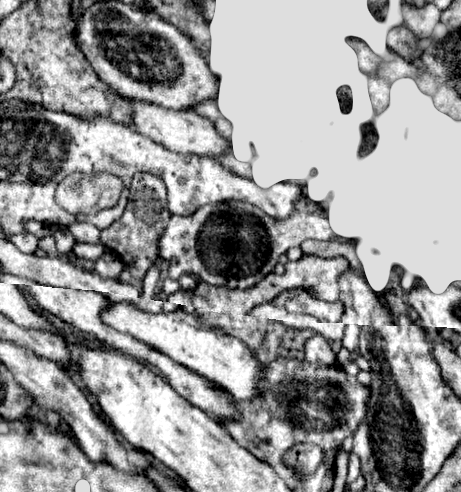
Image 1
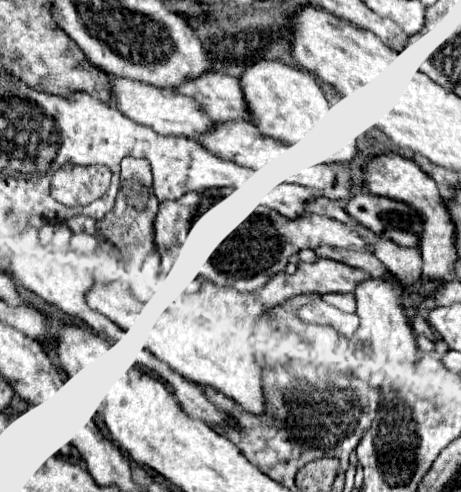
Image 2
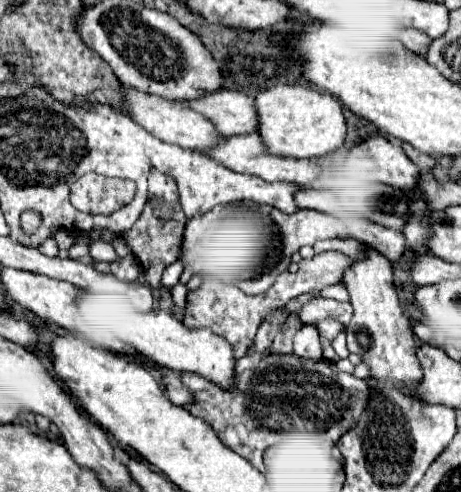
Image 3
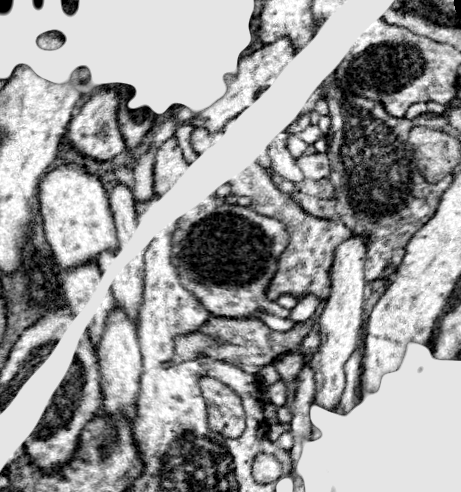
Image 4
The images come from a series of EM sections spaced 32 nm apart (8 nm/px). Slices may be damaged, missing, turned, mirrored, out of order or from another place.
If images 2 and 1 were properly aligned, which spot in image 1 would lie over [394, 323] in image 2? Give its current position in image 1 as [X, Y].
[374, 307]

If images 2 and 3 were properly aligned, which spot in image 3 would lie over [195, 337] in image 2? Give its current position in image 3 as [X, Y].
[181, 334]

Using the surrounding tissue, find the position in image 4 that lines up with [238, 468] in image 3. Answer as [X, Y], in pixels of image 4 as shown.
[451, 200]

